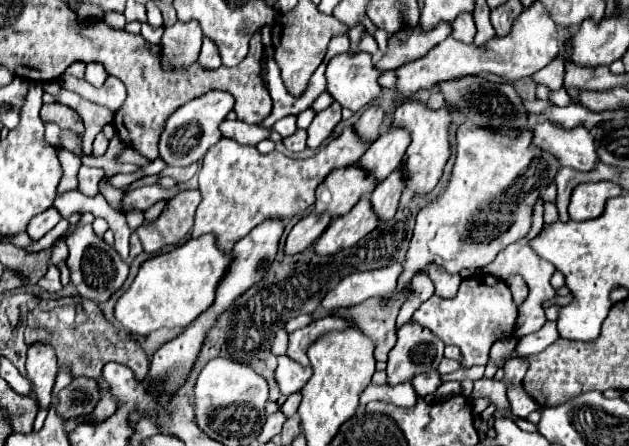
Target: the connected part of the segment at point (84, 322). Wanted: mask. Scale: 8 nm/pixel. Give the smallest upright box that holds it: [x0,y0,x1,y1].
[25,295,149,419]

